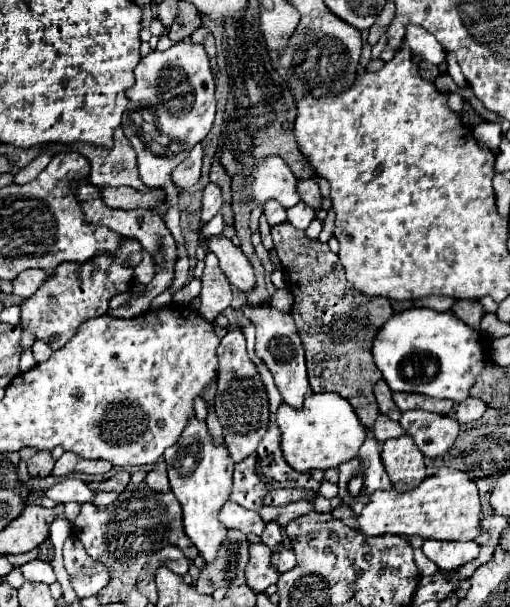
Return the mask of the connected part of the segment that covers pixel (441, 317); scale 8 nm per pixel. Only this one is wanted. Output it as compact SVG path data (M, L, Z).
M425 307L407 309L393 315L383 329L379 331L377 339L373 341L373 359L383 373L383 379L391 387L391 391L407 391L407 393L425 393L437 399L451 399L453 403L461 403L469 397L469 389L473 387L475 379L481 375L483 367L487 365L487 351L481 341L481 333L467 323L463 323L453 311L433 311Z

